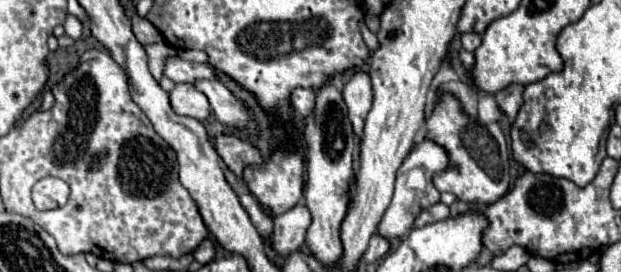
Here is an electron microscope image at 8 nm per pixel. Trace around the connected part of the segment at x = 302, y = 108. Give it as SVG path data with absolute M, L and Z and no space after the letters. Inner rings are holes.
M302 87L294 89L294 93L292 93L292 105L294 105L294 109L300 115L308 117L310 111L314 111L314 95L316 93L312 89L302 89Z

